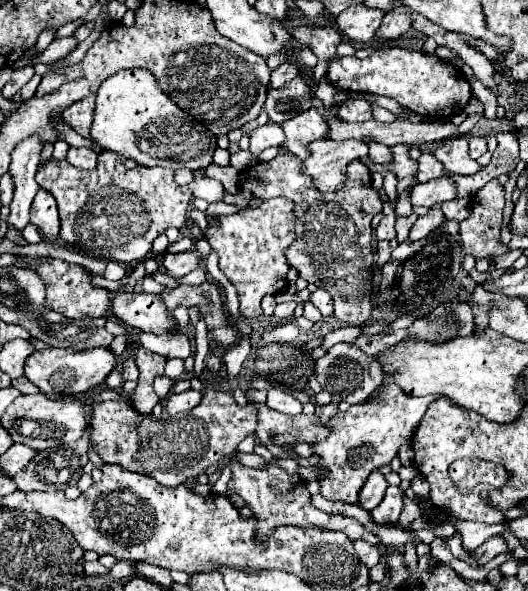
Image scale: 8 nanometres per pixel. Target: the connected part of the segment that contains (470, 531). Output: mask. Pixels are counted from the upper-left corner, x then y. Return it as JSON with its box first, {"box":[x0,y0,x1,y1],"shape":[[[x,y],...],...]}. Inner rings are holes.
{"box":[454,519,509,551],"shape":[[[458,519],[454,525],[462,536],[462,546],[466,551],[474,550],[492,535],[502,534],[509,530],[504,524],[487,525],[480,522]]]}

